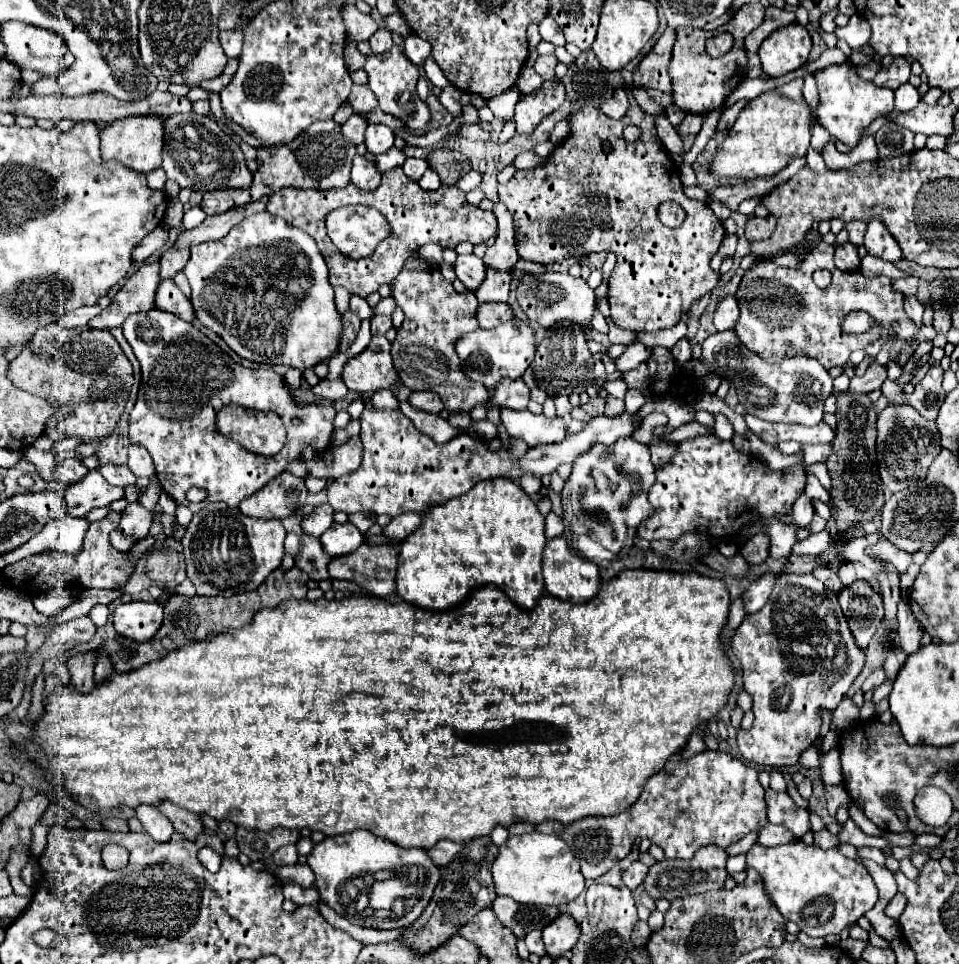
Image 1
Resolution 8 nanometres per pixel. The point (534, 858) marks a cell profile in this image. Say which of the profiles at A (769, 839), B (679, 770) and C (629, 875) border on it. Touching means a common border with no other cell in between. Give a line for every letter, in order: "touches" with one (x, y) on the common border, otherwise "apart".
A: apart
B: touches (572, 853)
C: apart

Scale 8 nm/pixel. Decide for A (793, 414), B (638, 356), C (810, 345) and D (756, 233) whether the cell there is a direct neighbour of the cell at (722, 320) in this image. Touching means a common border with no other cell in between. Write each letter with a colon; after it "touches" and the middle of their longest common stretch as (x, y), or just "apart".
A: touches (725, 330)
B: apart
C: touches (738, 309)
D: apart

